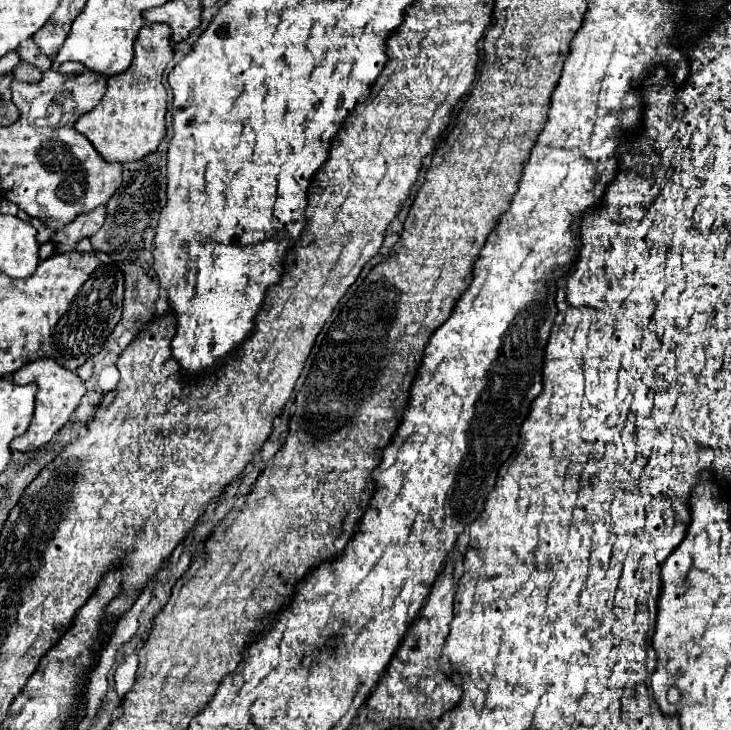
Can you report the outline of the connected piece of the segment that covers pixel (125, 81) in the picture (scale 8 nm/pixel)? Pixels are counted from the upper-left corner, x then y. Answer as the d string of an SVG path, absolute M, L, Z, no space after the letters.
M161 23L143 25L135 39L134 52L131 67L123 71L123 75L115 75L115 79L107 81L107 93L99 107L79 117L75 123L75 129L91 141L107 163L139 161L153 153L167 135L167 91L163 87L163 71L173 57L171 29Z

